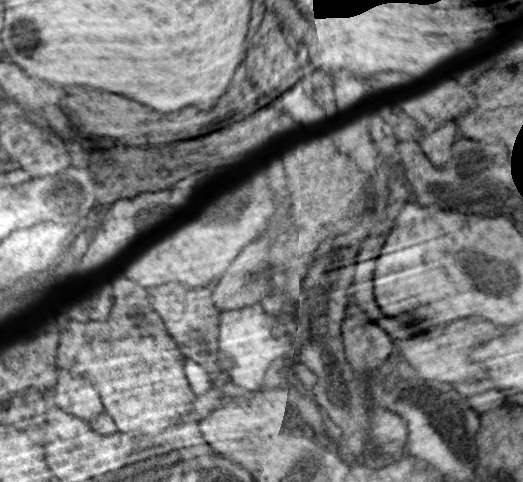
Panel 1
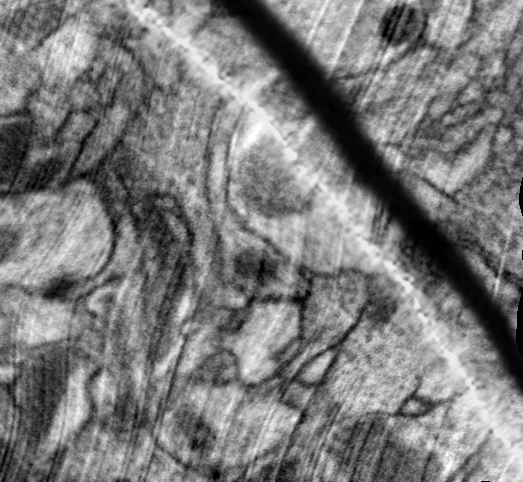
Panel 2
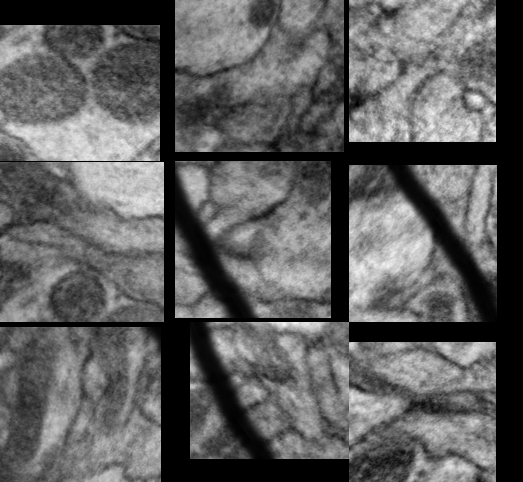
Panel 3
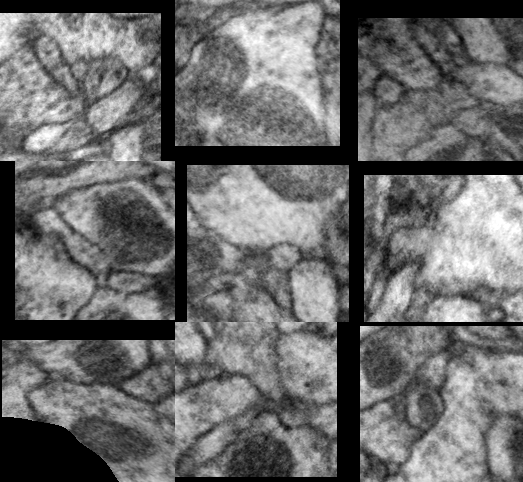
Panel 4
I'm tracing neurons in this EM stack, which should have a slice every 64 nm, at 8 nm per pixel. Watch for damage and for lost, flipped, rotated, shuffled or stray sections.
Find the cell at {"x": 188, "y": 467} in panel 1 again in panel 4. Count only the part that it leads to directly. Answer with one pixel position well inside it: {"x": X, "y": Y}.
{"x": 265, "y": 469}

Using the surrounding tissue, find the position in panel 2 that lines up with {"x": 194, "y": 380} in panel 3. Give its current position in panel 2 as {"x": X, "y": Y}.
{"x": 10, "y": 113}

